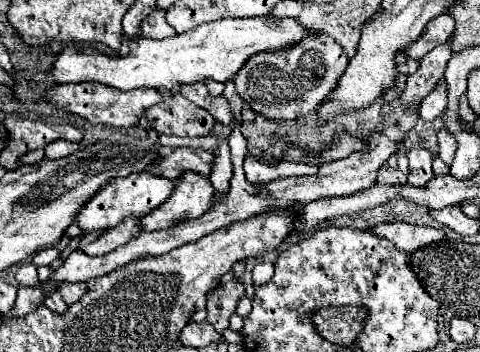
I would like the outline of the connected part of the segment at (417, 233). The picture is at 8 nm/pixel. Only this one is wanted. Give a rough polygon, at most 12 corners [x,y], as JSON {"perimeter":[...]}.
{"perimeter":[[406,222],[372,232],[410,254],[446,240],[442,230]]}

